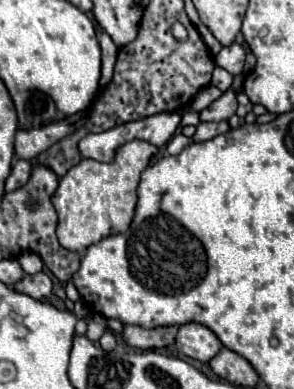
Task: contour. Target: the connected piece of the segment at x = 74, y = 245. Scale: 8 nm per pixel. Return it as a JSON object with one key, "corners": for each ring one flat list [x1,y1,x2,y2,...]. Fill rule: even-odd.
{"corners":[[130,141,116,151,116,159,112,163,82,159,76,167,72,167,60,179,56,195,52,197,58,213,56,235,60,245,68,251,84,253,102,237,128,231,138,201,136,189,140,185,140,175,156,153,158,149,148,141]]}

